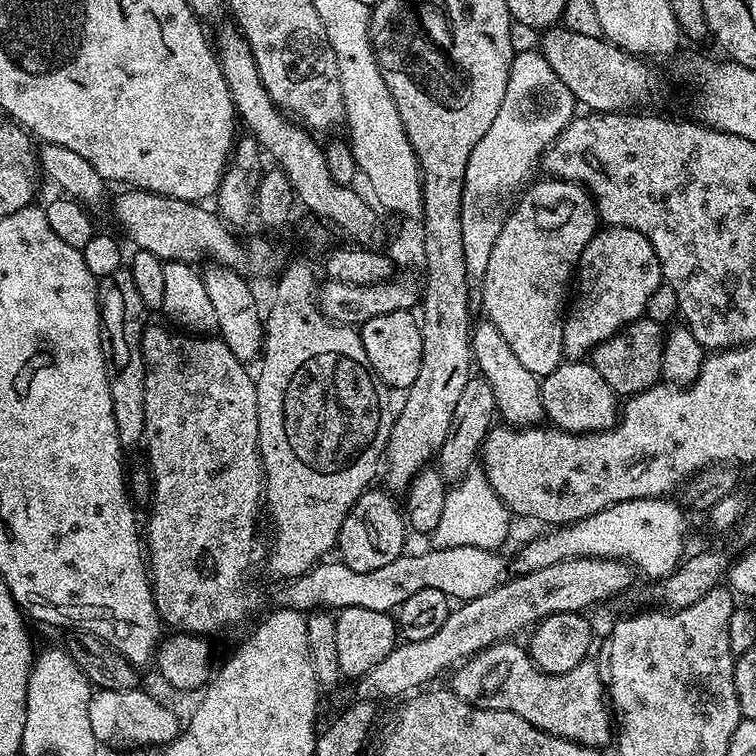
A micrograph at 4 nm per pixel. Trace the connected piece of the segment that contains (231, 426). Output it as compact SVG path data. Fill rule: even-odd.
M149 323L144 329L144 337L142 338L142 354L144 355L144 393L146 394L146 402L144 409L146 410L146 422L144 423L144 439L143 447L148 447L148 465L147 471L152 477L152 495L150 497L150 505L152 509L148 512L148 528L146 524L146 563L150 569L150 579L152 582L152 597L156 599L156 609L160 612L160 619L165 625L168 624L170 629L177 633L192 633L196 636L207 637L208 632L220 632L223 628L232 628L235 624L240 624L256 607L260 604L260 592L254 585L248 581L248 575L252 572L252 567L256 564L256 523L259 522L260 516L262 520L262 497L264 494L264 467L260 461L260 447L258 446L258 398L256 397L256 381L253 373L247 372L245 361L239 360L238 357L230 350L230 346L226 346L226 342L217 338L212 334L185 334L180 330L173 330L171 327L163 328L160 324Z

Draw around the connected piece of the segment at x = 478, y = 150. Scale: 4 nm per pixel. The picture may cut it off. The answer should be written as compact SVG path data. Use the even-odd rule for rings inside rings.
M537 49L517 51L513 55L502 106L489 129L470 152L463 182L460 211L462 250L466 261L468 306L471 311L476 312L483 307L481 282L485 276L490 251L493 250L506 216L503 201L516 184L523 180L535 162L537 165L544 149L568 125L575 110L576 103L572 95L560 84L550 64ZM533 96L544 96L549 106L539 110L540 106Z

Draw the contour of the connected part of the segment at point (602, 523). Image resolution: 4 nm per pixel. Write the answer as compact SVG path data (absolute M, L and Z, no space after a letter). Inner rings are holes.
M667 498L623 500L572 524L546 530L548 532L530 541L523 550L522 566L532 571L570 557L592 556L621 559L640 568L652 580L668 576L685 555L686 518L681 508Z

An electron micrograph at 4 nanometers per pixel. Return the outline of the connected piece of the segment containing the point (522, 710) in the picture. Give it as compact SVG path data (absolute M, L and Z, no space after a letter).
M516 642L492 644L476 655L469 656L451 673L453 676L450 691L467 704L518 714L518 718L526 718L526 722L538 726L543 732L549 732L591 748L603 749L604 744L611 745L614 740L614 713L606 699L606 684L602 679L601 669L599 672L592 662L585 662L574 666L574 670L566 670L560 674L544 672L533 662L527 647L520 645L519 648L512 643Z

